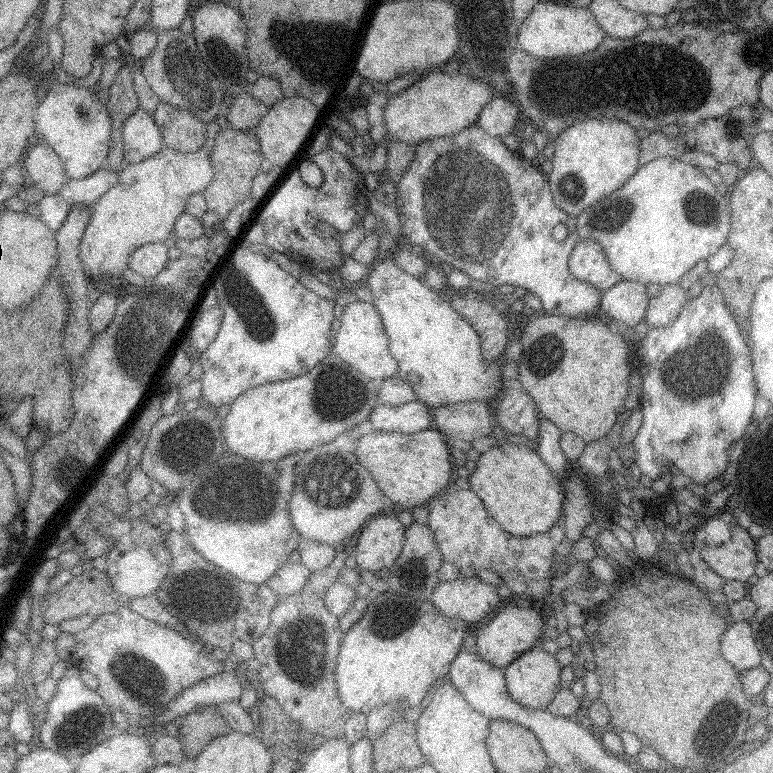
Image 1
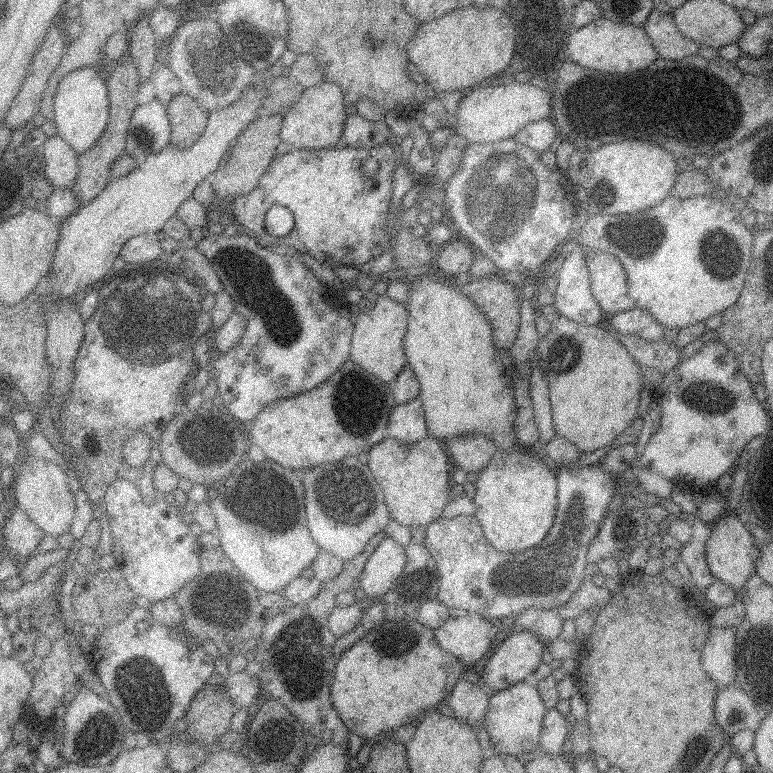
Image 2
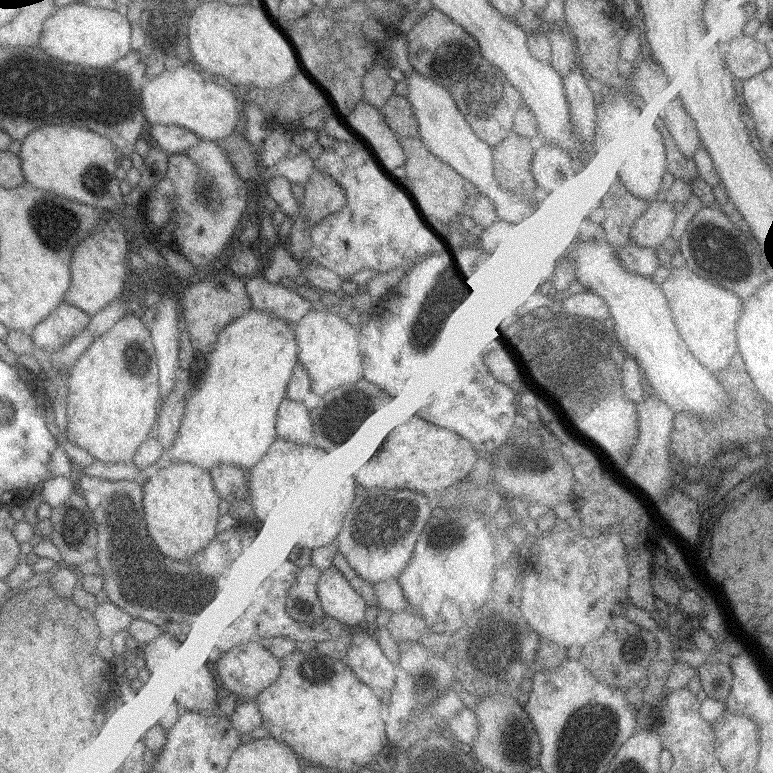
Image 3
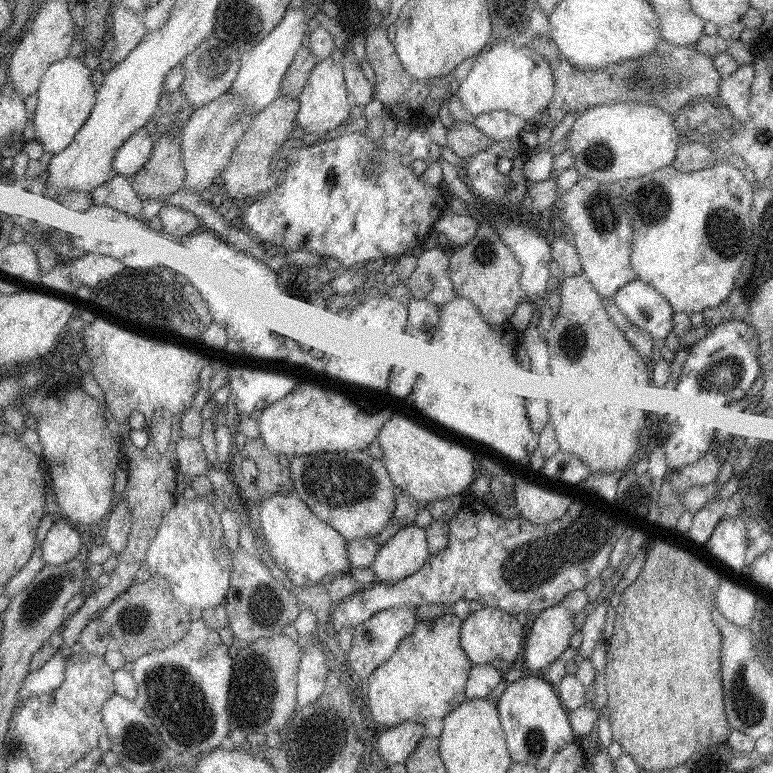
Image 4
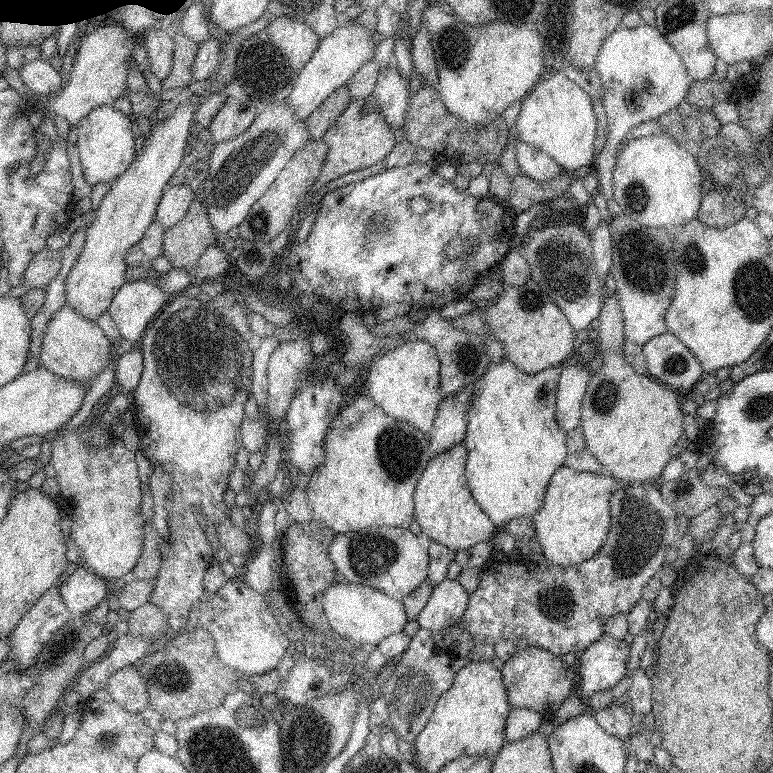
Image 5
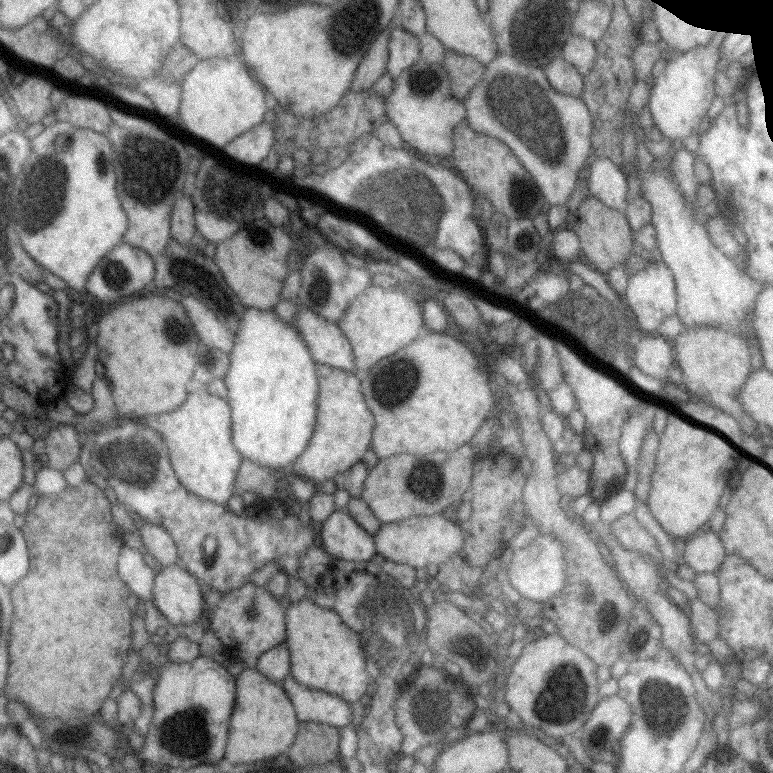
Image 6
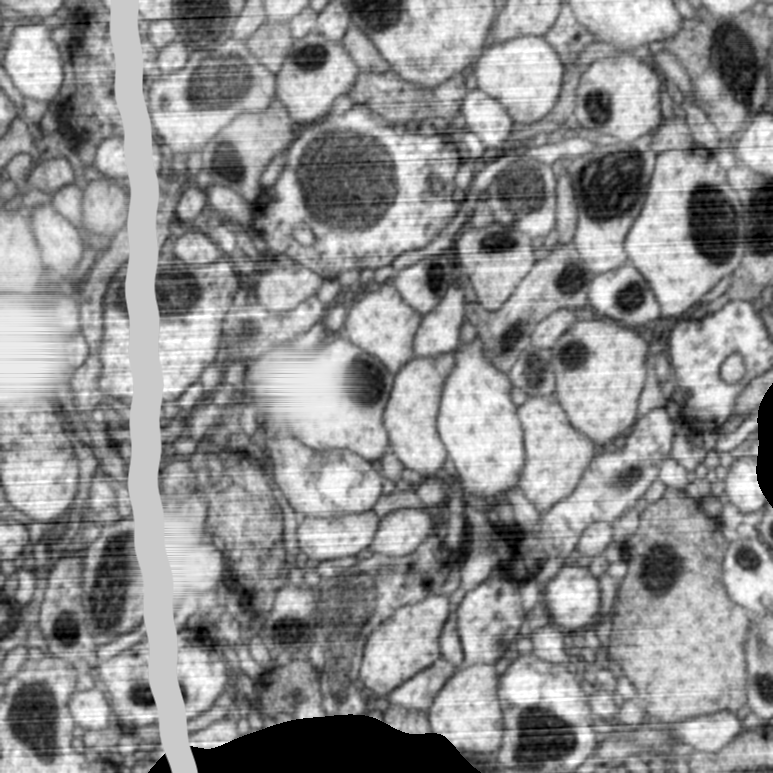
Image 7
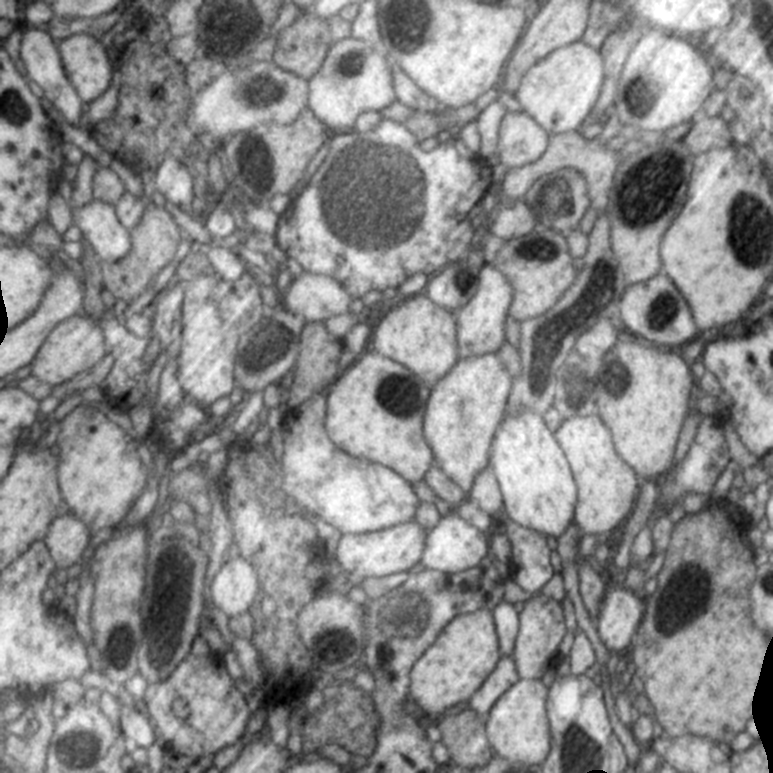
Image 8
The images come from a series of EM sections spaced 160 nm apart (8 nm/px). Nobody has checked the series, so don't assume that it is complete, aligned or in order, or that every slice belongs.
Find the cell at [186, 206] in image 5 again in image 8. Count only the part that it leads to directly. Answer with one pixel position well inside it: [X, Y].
[174, 180]

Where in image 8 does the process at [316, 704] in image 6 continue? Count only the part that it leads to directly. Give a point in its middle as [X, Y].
[505, 674]

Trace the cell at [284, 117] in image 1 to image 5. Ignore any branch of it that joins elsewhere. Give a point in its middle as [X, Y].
[359, 141]

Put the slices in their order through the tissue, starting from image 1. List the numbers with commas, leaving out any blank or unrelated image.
1, 2, 3, 4, 5, 6, 7, 8

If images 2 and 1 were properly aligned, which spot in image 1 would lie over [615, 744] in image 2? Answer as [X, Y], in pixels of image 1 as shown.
[639, 715]

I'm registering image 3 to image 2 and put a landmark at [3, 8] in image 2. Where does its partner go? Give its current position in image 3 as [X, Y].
[720, 61]

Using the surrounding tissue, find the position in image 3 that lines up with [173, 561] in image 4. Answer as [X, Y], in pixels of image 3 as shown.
[584, 598]

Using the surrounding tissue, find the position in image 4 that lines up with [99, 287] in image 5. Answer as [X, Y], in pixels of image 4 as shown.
[52, 250]

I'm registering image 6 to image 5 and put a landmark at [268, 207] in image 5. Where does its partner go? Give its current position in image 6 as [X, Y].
[522, 182]

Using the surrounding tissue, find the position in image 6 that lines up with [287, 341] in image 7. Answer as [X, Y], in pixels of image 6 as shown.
[474, 344]

